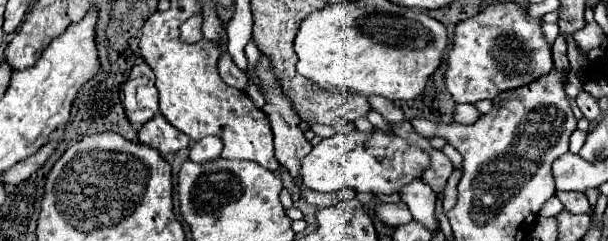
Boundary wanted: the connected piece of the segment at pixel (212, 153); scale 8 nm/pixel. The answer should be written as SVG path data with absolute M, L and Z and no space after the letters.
M209 135L209 137L203 137L201 141L197 141L197 143L191 145L189 159L193 159L195 163L203 163L207 159L219 157L221 155L221 149L223 149L221 139L215 137L215 135Z

